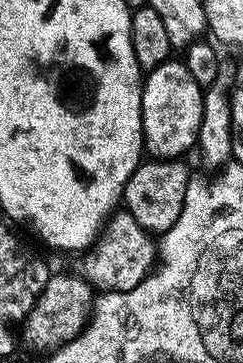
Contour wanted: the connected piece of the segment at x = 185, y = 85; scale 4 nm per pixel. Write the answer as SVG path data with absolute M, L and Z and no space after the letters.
M174 62L161 63L155 71L145 76L142 84L142 142L145 154L150 159L176 159L185 156L185 151L198 142L204 89L196 85L196 81L192 81L192 73L188 73L185 62Z

